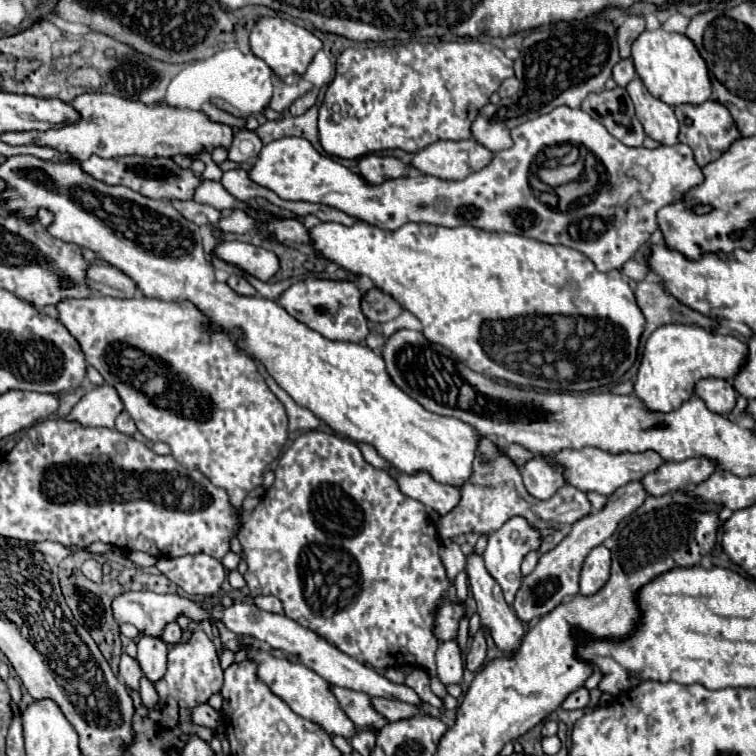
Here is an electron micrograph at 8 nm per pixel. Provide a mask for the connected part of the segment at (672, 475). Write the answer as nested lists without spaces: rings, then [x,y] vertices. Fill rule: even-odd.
[[[693,457],[681,463],[671,461],[645,475],[643,485],[649,495],[659,497],[677,489],[689,489],[691,485],[699,485],[707,481],[707,477],[711,477],[715,469],[715,461],[707,461],[707,457]]]

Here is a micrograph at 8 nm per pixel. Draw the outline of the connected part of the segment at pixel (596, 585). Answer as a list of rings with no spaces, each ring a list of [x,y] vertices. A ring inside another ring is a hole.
[[[599,545],[595,547],[581,569],[581,595],[589,597],[591,593],[597,593],[609,577],[609,567],[611,567],[611,553],[607,547]]]

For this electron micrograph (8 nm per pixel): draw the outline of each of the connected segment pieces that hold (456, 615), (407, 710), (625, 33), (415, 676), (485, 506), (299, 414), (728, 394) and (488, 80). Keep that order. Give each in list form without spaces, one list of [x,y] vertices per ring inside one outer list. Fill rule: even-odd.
[[[445,599],[441,603],[441,609],[437,611],[437,617],[435,617],[435,635],[441,639],[441,641],[447,641],[447,639],[455,639],[457,635],[457,627],[459,627],[459,619],[463,617],[465,609],[463,605],[449,605]]]
[[[371,699],[373,701],[373,707],[385,715],[389,721],[401,721],[401,719],[411,719],[415,715],[421,713],[419,707],[415,705],[409,705],[409,703],[403,703],[403,701],[389,701],[389,699]]]
[[[631,15],[619,27],[619,53],[621,53],[623,59],[631,57],[631,45],[643,31],[645,31],[645,19],[639,17],[639,15]]]
[[[413,669],[413,671],[407,675],[405,683],[407,683],[407,685],[411,685],[411,687],[417,691],[417,695],[419,695],[423,701],[427,701],[429,705],[439,707],[439,709],[441,709],[441,707],[445,707],[445,705],[443,705],[443,701],[441,701],[441,697],[433,695],[433,691],[429,689],[429,685],[427,685],[427,673],[425,673],[423,669]]]
[[[481,439],[477,447],[477,457],[473,463],[473,477],[461,487],[461,503],[447,515],[437,521],[437,533],[441,539],[455,539],[461,533],[479,533],[489,535],[501,529],[511,517],[523,517],[527,523],[541,531],[541,529],[563,529],[565,525],[573,525],[575,521],[587,517],[593,511],[587,493],[563,485],[551,499],[539,501],[533,499],[521,481],[521,471],[501,455],[497,445],[489,439]]]
[[[254,360],[257,363],[257,367],[259,367],[259,373],[263,375],[264,379],[267,379],[267,385],[269,385],[269,389],[283,401],[283,405],[285,405],[285,409],[287,409],[287,415],[289,415],[289,431],[299,431],[299,429],[319,429],[319,425],[321,425],[321,421],[309,411],[309,409],[305,409],[305,407],[299,407],[277,383],[275,383],[275,379],[269,375],[265,367],[258,361]]]
[[[703,379],[697,385],[697,395],[707,403],[713,413],[729,415],[737,403],[737,391],[731,381],[725,379]]]
[[[429,38],[429,41],[398,43],[393,47],[378,45],[365,49],[345,49],[337,59],[337,75],[329,85],[319,109],[321,147],[331,157],[359,159],[367,153],[385,149],[403,149],[415,153],[441,139],[471,139],[471,121],[475,121],[479,109],[489,103],[489,97],[511,75],[513,61],[507,59],[495,45],[475,38],[459,38],[456,41]],[[333,105],[339,105],[339,111],[333,111]]]

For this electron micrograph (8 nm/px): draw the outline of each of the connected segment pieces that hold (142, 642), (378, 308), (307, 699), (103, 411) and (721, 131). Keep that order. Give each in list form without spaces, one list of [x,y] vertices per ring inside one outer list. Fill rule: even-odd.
[[[139,635],[137,641],[137,661],[145,673],[145,677],[155,683],[167,671],[167,645],[161,637]]]
[[[369,289],[361,307],[363,307],[363,313],[369,317],[369,321],[373,323],[383,323],[403,313],[403,307],[381,289]]]
[[[253,649],[249,653],[249,659],[253,659],[257,667],[259,679],[263,679],[275,695],[279,695],[297,715],[317,723],[321,729],[325,729],[329,735],[341,735],[345,739],[353,739],[359,731],[353,725],[353,721],[347,717],[347,713],[341,709],[339,701],[335,701],[335,695],[331,691],[331,685],[319,677],[315,671],[307,669],[303,663],[291,663],[287,659],[273,657],[267,649]]]
[[[99,385],[85,393],[81,401],[69,411],[65,421],[77,421],[83,427],[115,429],[115,419],[123,411],[123,403],[111,385]]]
[[[709,99],[705,101],[703,105],[699,107],[693,107],[693,105],[679,105],[675,107],[675,115],[681,123],[681,133],[679,133],[679,141],[689,145],[695,153],[695,161],[705,167],[713,161],[717,161],[731,145],[733,141],[741,139],[741,133],[729,113],[729,109],[725,105],[719,105],[719,101],[715,99]]]

